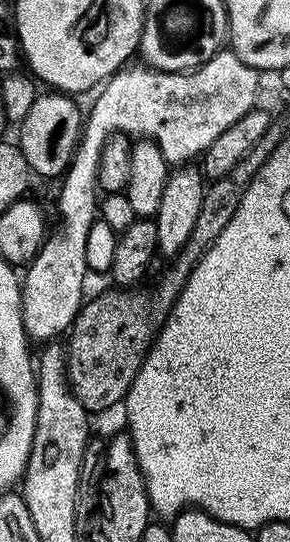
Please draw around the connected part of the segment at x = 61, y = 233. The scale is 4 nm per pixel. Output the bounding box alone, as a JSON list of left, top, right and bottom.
[22,49,260,343]

